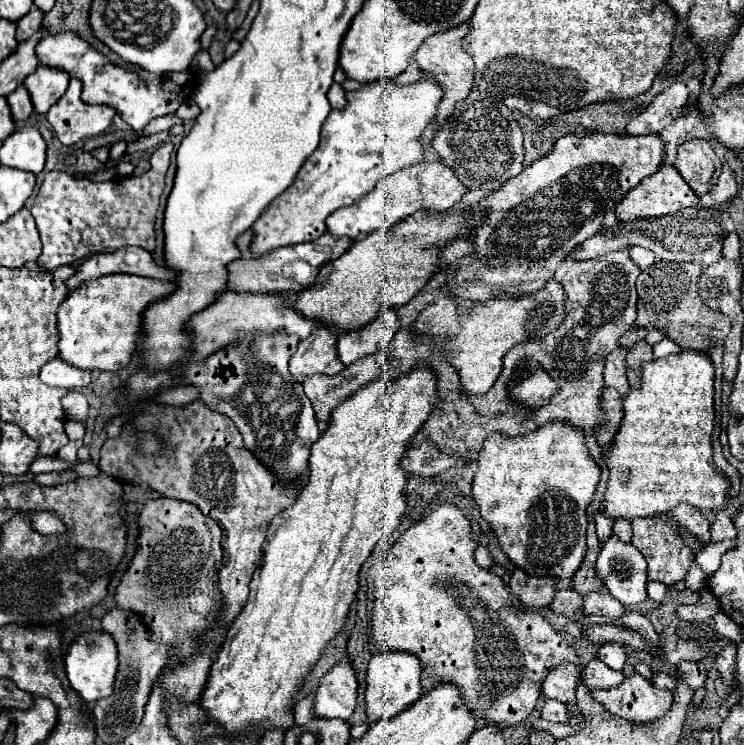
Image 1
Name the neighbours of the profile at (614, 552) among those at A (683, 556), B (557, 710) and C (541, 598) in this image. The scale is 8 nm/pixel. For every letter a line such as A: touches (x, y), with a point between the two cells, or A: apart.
A: touches (644, 558)
B: apart
C: apart

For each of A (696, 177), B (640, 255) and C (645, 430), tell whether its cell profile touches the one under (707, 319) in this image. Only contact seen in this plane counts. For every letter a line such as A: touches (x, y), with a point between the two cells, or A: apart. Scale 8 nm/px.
A: apart
B: touches (648, 268)
C: touches (693, 350)

